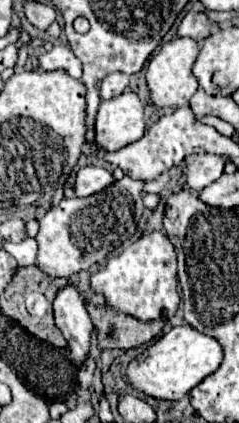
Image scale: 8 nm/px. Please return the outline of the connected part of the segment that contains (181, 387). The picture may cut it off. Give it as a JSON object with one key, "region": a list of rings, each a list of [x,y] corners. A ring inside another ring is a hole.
{"region":[[[179,325],[157,339],[153,345],[149,345],[143,355],[131,361],[127,367],[127,377],[135,389],[145,391],[155,399],[177,401],[183,399],[205,377],[213,375],[221,367],[221,363],[223,347],[215,337],[209,337],[191,325]]]}

